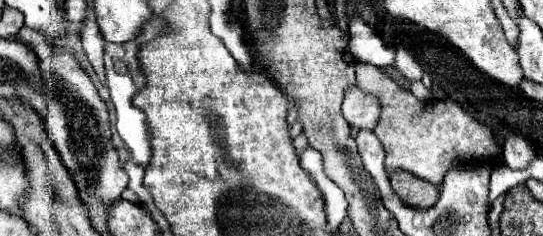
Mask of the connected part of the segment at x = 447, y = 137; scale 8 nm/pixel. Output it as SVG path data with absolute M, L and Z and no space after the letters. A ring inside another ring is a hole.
M366 63L356 65L356 81L362 91L372 93L382 105L380 121L374 127L374 133L384 145L384 167L388 171L408 171L424 181L440 185L444 173L450 167L458 165L458 159L468 159L468 155L480 159L500 153L492 131L488 131L488 127L482 123L476 123L476 119L472 119L472 115L452 99L424 103L416 99L408 89L394 83L378 67Z

